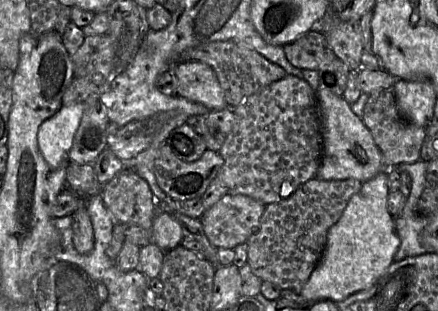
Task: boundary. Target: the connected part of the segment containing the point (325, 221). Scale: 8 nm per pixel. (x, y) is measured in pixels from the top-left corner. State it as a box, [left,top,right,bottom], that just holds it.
[247,178,362,294]

